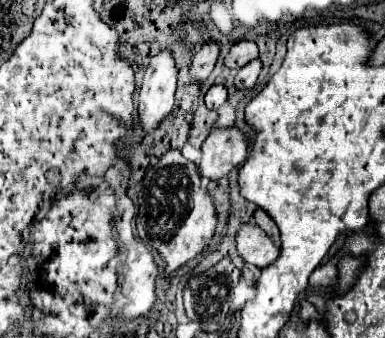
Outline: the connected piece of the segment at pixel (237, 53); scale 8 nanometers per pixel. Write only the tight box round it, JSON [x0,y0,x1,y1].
[224,41,258,69]

